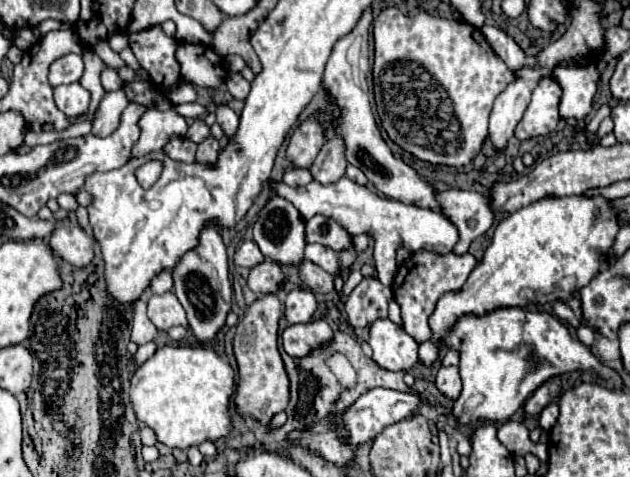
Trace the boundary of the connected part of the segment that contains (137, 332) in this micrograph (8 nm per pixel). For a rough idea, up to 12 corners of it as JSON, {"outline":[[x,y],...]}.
{"outline":[[134,303],[132,341],[144,345],[160,331],[146,315],[146,303]]}

